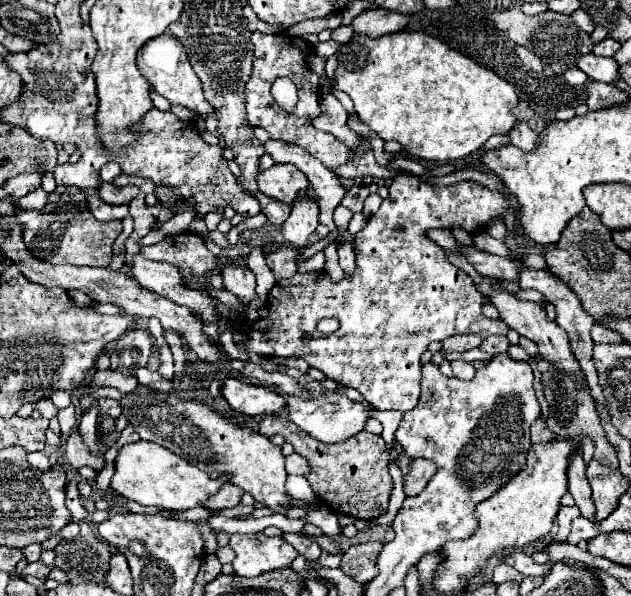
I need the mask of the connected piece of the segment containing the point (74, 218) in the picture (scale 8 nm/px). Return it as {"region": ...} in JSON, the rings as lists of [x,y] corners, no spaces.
{"region":[[[57,187],[49,195],[49,203],[41,211],[16,209],[17,221],[23,231],[27,249],[41,261],[47,263],[69,263],[89,267],[109,267],[113,241],[123,231],[121,221],[99,223],[91,211],[87,211],[85,193],[71,187]]]}

